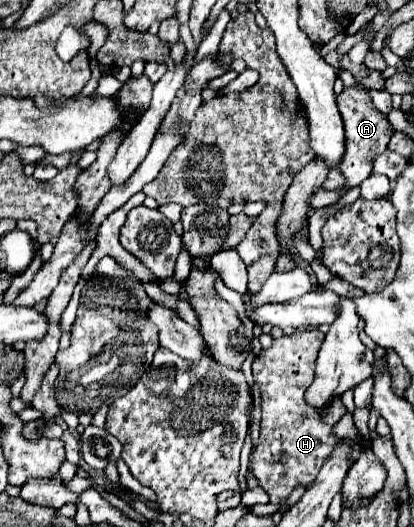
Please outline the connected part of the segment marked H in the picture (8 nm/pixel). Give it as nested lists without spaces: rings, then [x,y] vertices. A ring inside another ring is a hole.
[[[296,331],[294,335],[282,335],[252,363],[254,381],[260,385],[262,393],[262,423],[260,445],[250,455],[250,469],[254,477],[260,479],[262,489],[270,495],[270,503],[274,505],[286,501],[298,485],[310,487],[322,469],[322,463],[338,445],[334,425],[346,413],[342,399],[330,403],[330,415],[318,415],[318,411],[314,411],[304,399],[304,393],[314,379],[314,363],[322,339],[322,331]]]

